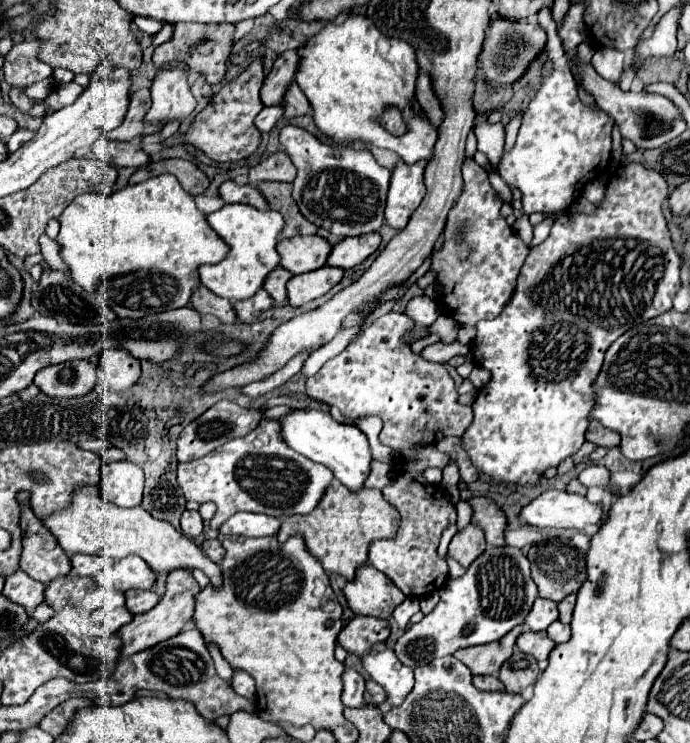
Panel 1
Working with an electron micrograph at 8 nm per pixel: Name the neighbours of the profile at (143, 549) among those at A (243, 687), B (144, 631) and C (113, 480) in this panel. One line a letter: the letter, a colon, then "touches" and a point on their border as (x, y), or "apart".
A: apart
B: touches (180, 568)
C: touches (113, 503)

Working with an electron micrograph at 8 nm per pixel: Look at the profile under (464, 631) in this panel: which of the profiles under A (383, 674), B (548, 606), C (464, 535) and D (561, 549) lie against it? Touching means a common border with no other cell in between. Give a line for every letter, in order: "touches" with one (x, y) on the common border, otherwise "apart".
A: touches (401, 661)
B: touches (530, 609)
C: touches (476, 557)
D: touches (531, 575)

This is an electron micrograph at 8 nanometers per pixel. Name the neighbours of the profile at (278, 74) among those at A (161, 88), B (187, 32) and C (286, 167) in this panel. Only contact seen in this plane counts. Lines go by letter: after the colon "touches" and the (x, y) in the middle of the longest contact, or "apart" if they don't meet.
A: apart
B: apart
C: apart

